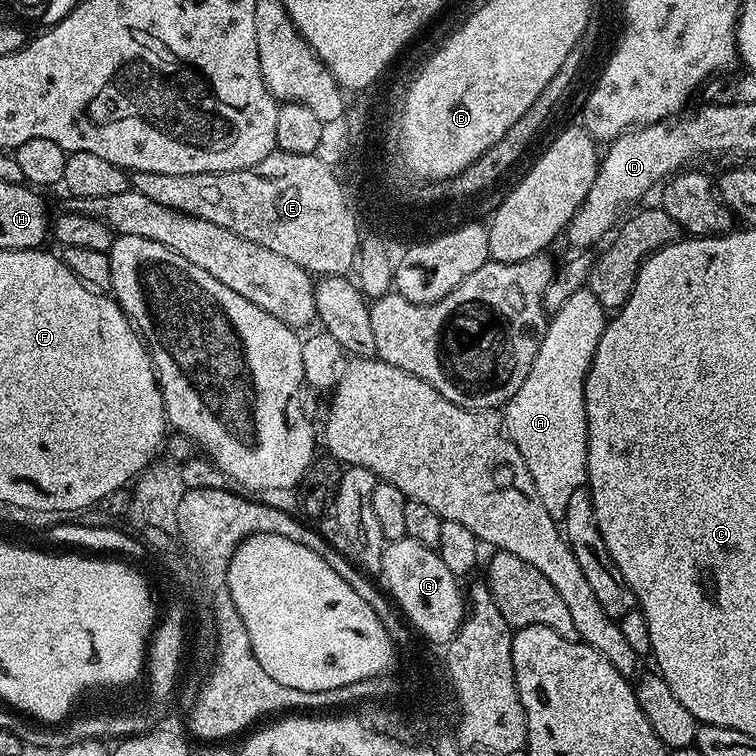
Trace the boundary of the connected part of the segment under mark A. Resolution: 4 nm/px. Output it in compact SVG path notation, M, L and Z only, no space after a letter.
M587 287L570 294L562 310L551 313L548 328L544 331L538 354L534 358L534 366L530 366L530 374L526 374L526 382L518 386L518 394L514 394L514 398L510 398L502 409L504 431L508 433L514 446L518 446L518 454L522 454L526 470L530 470L530 478L534 478L534 486L538 486L538 498L542 498L546 514L550 514L550 518L558 522L563 521L567 502L573 496L574 490L585 487L588 478L588 425L584 423L584 379L588 377L594 350L598 350L605 323L606 310Z

